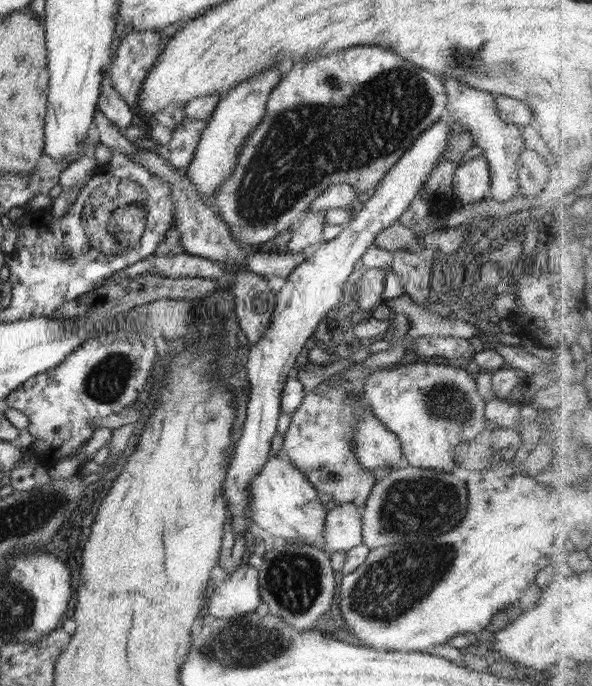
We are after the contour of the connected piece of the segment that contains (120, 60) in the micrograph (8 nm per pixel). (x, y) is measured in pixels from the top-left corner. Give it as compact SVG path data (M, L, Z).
M146 30L129 32L121 40L108 71L113 87L131 107L134 106L138 109L137 96L143 80L146 78L151 66L156 62L158 55L161 55L170 37L163 37L158 30Z

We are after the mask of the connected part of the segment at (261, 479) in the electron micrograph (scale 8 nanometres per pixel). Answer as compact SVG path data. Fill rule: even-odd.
M283 451L275 452L269 456L265 467L253 478L248 496L250 496L250 520L275 539L284 538L294 544L304 543L315 546L321 544L327 515L325 505L320 502L317 488L302 474L301 470L298 470L290 462L290 458Z

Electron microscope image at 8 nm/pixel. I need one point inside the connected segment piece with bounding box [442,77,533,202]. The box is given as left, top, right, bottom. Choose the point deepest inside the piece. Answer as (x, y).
(501, 142)

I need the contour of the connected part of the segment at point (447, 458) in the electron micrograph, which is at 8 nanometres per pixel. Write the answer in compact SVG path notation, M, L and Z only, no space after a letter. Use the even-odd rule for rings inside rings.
M419 361L406 366L395 365L385 370L377 369L370 378L363 381L363 400L372 409L373 415L398 436L401 449L410 466L454 473L458 469L457 463L453 460L455 446L486 431L484 406L488 401L484 401L478 394L475 379L475 376L468 374L467 370L456 368L451 364Z

